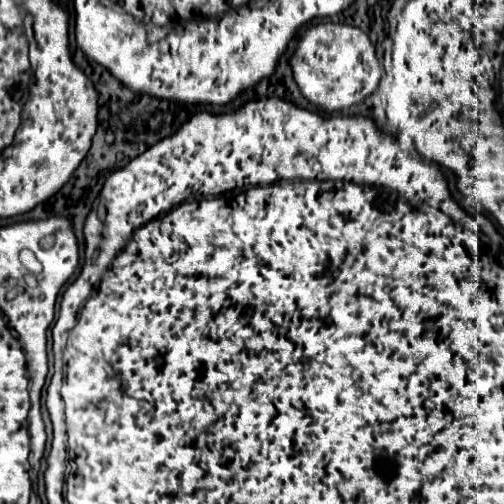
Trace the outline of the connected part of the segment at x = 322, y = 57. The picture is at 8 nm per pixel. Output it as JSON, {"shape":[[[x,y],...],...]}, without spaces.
{"shape":[[[333,22],[317,24],[303,34],[291,60],[291,68],[301,94],[327,114],[339,114],[363,102],[377,90],[383,78],[383,68],[367,34],[355,26]]]}

